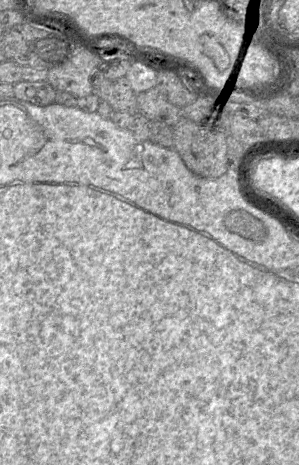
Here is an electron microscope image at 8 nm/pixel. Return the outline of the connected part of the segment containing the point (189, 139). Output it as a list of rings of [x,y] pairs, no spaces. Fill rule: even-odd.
[[[182,118],[171,126],[174,149],[186,166],[204,178],[218,178],[230,172],[229,130]]]

